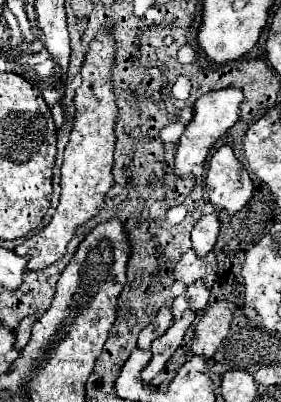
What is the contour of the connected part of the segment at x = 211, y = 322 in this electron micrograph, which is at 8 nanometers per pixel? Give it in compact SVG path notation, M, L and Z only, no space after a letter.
M217 301L205 311L205 315L201 317L201 321L195 327L195 335L193 335L193 341L189 347L191 355L201 355L207 359L211 359L215 355L221 341L229 333L233 309L235 309L233 303Z

